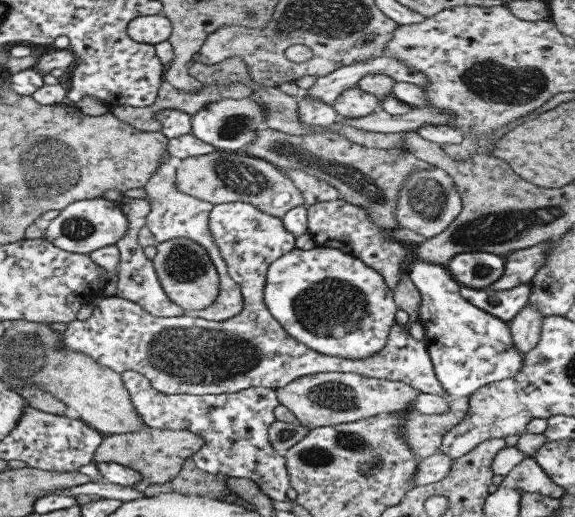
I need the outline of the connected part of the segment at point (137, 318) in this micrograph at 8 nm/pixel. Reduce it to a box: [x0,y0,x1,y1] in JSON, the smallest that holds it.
[61,202,449,397]

